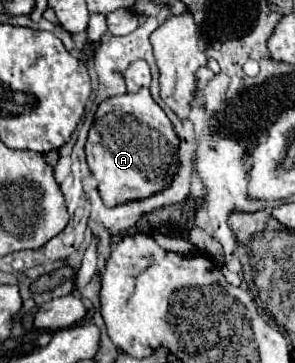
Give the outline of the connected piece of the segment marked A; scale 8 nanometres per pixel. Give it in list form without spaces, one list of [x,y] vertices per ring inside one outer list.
[[[141,87],[137,93],[105,99],[97,107],[85,145],[89,169],[99,183],[99,195],[107,207],[143,199],[165,189],[179,169],[177,149],[179,139],[173,131],[173,125],[165,111],[151,99],[147,87]]]

